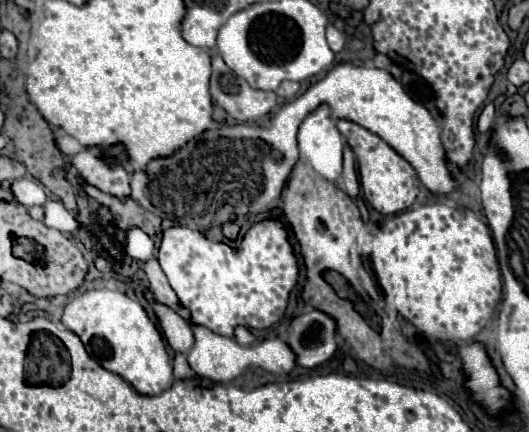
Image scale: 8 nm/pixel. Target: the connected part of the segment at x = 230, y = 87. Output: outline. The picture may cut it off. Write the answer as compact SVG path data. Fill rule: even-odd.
M212 54L212 98L238 122L258 122L266 118L278 104L276 92L264 92L250 88L246 80L240 80L220 58Z

